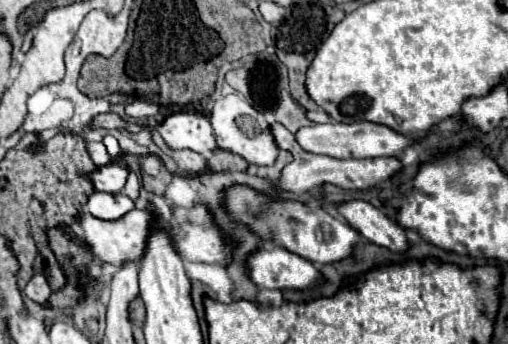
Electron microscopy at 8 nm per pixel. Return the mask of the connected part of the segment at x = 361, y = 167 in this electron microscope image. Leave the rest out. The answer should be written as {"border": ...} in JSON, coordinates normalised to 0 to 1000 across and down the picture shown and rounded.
{"border":[[[535,360],[535,384],[547,401],[547,424],[563,430],[563,436],[583,436],[579,465],[555,488],[551,517],[539,529],[539,552],[547,558],[606,558],[630,535],[661,535],[669,547],[681,552],[728,552],[748,529],[768,523],[780,500],[791,494],[791,471],[776,453],[748,453],[748,459],[717,459],[717,465],[665,465],[665,459],[650,459],[650,453],[634,453],[634,448],[606,448],[602,436],[594,436],[579,401],[579,390],[555,366],[555,360]]]}

